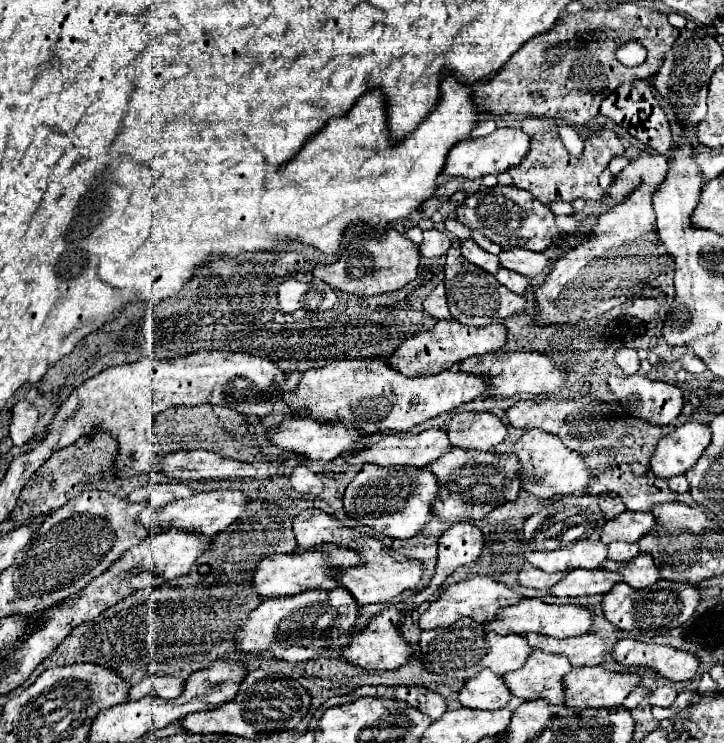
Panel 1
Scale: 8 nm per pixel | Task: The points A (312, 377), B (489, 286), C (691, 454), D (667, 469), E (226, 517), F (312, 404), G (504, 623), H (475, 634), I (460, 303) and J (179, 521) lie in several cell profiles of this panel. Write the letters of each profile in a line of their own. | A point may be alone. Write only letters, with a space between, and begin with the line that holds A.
A F
B I
C D
E J
G
H

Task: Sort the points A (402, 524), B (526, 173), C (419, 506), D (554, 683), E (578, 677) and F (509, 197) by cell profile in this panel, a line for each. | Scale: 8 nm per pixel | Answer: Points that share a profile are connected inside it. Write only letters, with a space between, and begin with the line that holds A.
A C
B
D
E
F

